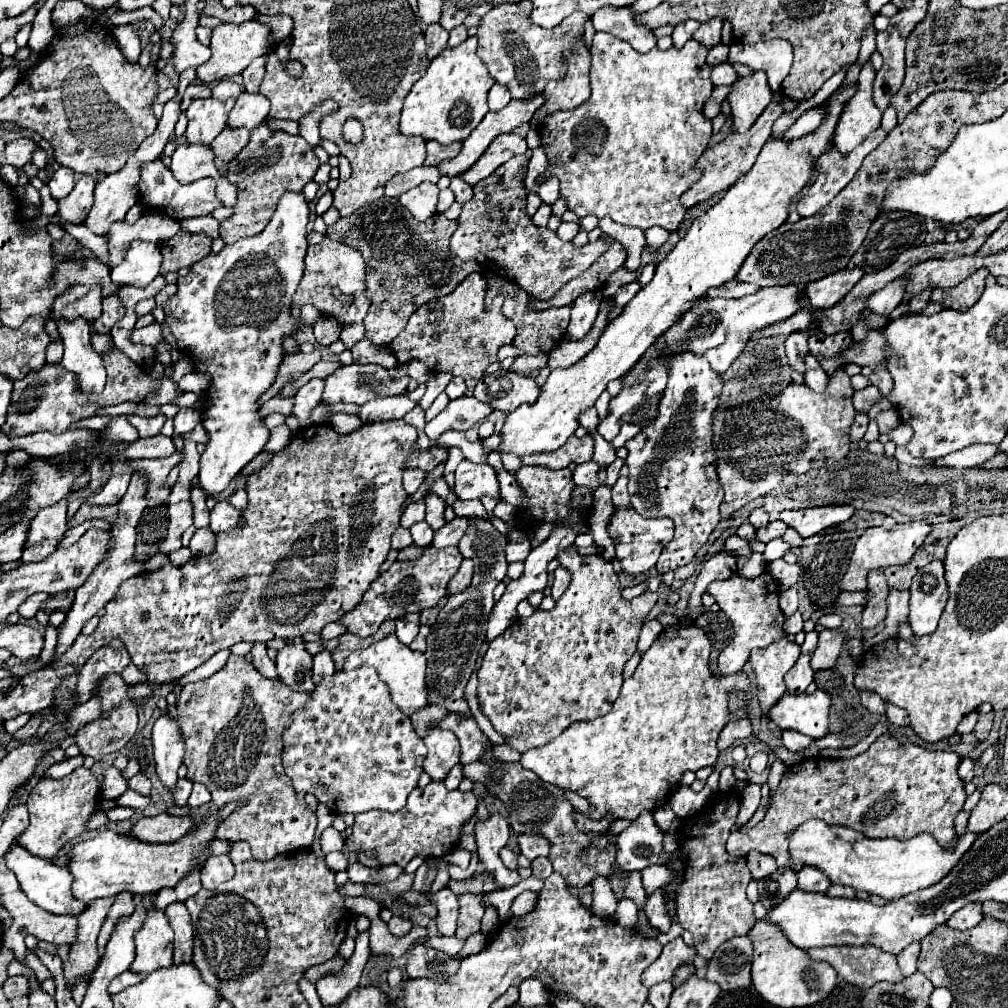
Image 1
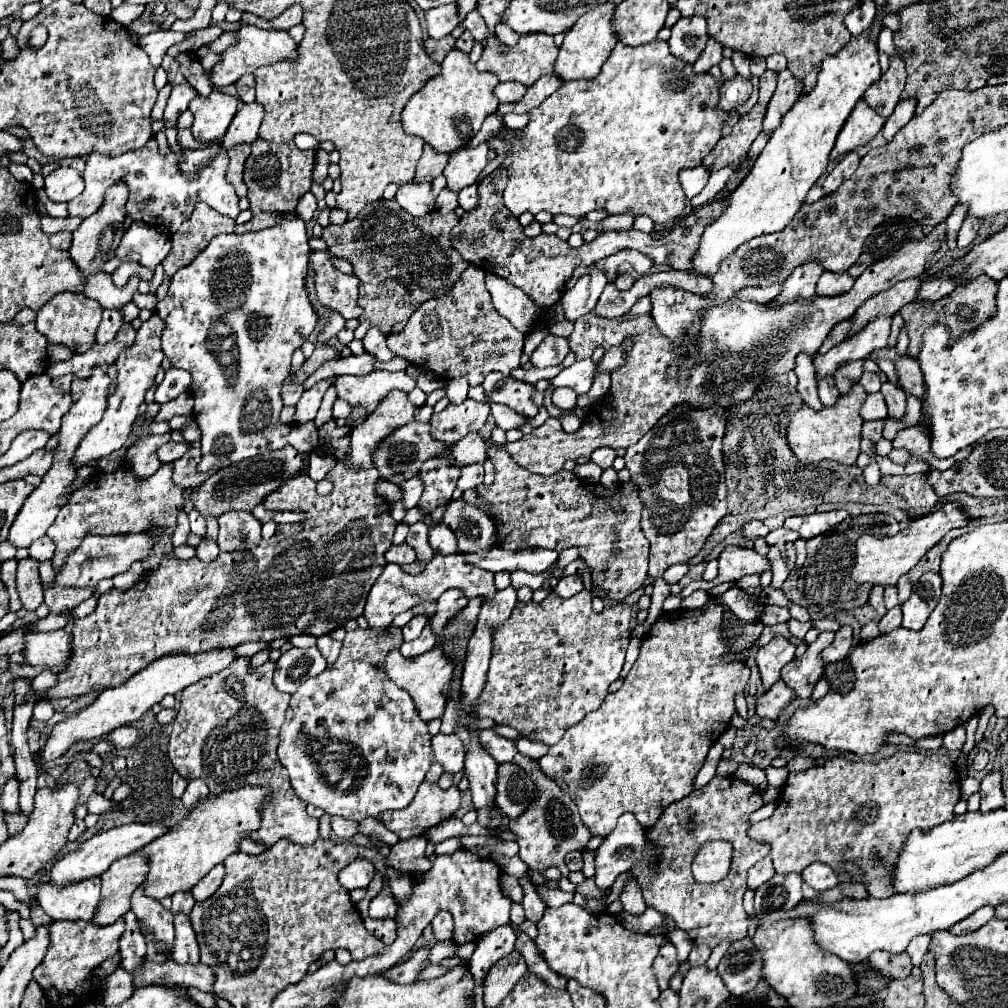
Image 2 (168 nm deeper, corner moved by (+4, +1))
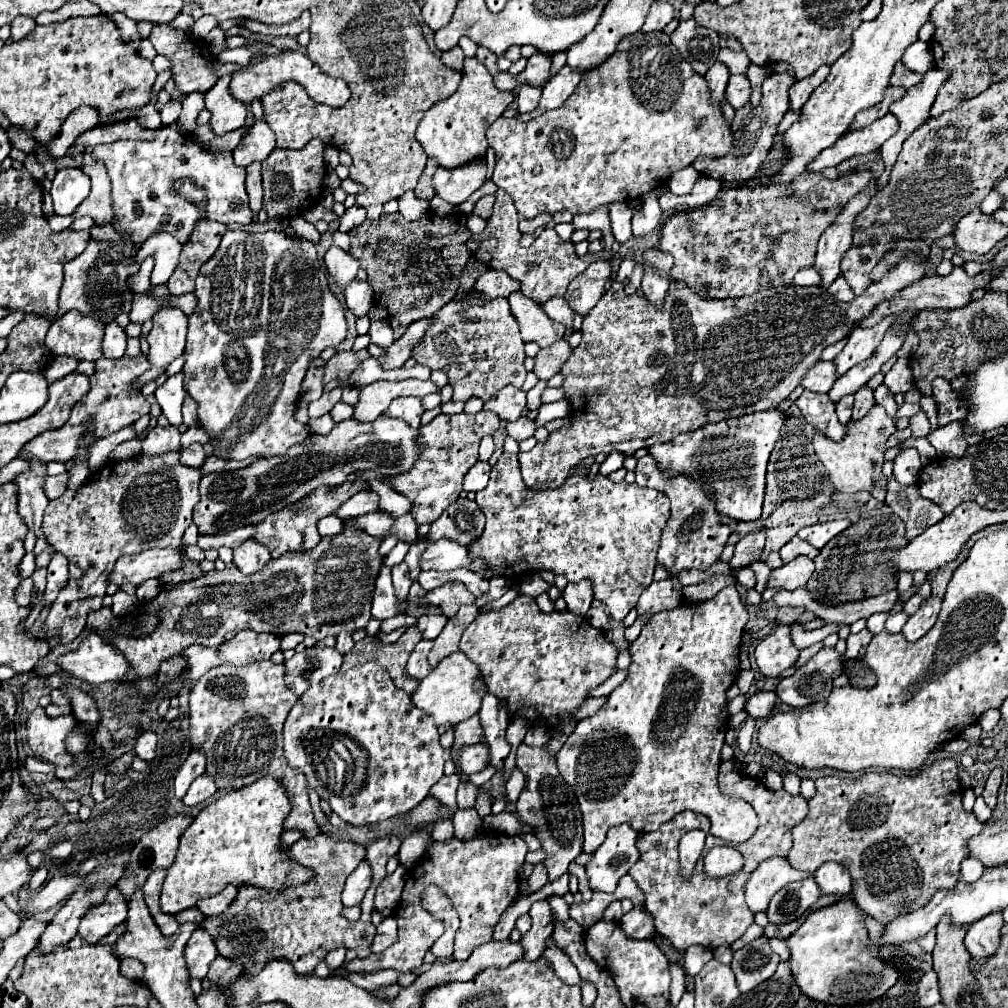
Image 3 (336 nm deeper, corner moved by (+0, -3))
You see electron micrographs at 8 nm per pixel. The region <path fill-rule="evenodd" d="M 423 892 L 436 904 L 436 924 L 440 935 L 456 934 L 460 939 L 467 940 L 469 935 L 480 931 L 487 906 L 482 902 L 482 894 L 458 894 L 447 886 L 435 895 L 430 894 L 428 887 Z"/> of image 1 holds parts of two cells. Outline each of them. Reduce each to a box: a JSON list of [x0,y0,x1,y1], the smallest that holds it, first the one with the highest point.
[[423,886,460,936],[456,894,486,940]]

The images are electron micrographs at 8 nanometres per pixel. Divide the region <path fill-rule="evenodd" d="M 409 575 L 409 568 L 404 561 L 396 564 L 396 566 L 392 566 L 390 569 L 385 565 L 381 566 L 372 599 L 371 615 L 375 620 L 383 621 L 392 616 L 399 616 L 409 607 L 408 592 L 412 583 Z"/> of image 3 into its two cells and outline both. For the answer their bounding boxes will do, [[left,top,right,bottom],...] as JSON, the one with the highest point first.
[[390,561,412,601],[372,565,409,621]]

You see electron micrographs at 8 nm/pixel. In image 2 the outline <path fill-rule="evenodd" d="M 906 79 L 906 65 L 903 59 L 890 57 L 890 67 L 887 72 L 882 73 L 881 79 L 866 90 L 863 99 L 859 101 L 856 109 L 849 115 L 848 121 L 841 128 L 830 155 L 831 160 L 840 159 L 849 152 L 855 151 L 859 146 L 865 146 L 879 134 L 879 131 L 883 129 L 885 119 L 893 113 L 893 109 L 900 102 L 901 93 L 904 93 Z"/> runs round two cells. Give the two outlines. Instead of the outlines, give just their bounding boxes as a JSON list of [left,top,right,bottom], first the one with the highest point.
[[862,57,906,119],[830,100,884,159]]

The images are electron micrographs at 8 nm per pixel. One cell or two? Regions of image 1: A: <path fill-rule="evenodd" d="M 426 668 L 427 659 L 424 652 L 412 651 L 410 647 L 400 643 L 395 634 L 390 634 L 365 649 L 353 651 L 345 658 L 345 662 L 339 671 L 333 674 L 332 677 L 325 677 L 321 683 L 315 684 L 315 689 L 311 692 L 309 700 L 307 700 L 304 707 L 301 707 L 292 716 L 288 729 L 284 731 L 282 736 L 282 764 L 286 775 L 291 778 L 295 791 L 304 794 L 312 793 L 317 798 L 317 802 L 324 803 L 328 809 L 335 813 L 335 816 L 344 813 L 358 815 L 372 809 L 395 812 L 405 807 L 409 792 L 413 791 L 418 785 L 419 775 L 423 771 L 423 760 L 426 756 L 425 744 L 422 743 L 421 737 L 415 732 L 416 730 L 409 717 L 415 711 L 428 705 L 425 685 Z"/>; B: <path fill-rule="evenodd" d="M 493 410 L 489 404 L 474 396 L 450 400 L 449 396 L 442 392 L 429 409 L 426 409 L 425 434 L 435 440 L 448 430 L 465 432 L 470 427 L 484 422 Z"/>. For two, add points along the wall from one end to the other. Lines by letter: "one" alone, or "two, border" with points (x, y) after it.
A: two, border (339, 671), (351, 670), (361, 665), (371, 667), (385, 684), (390, 700), (408, 716)
B: two, border (450, 400), (434, 417), (426, 422)

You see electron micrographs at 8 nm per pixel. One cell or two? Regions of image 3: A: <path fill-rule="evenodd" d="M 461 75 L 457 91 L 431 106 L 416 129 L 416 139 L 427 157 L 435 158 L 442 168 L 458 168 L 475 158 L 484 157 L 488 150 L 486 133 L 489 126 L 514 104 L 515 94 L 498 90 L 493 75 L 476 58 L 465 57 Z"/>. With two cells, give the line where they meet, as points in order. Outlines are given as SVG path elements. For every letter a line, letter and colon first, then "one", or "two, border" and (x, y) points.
A: one

